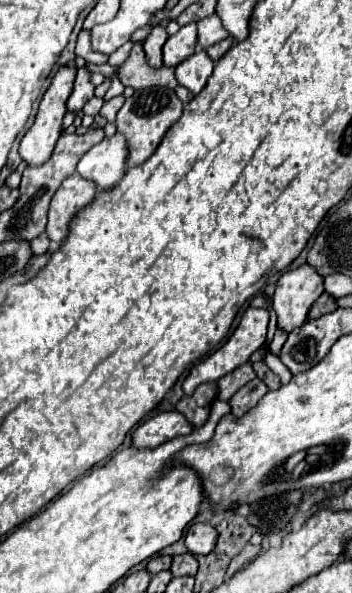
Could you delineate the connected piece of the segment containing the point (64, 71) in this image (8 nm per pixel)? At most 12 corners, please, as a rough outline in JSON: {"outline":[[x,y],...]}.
{"outline":[[64,66],[20,142],[28,166],[52,156],[62,136],[76,68]]}

